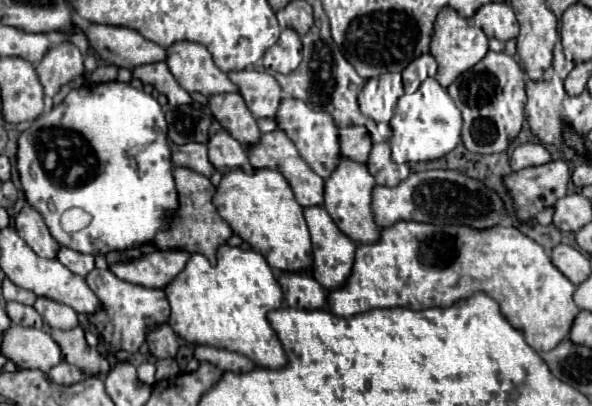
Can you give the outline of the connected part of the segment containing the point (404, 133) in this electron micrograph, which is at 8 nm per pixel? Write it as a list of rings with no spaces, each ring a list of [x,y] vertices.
[[[428,77],[416,93],[402,95],[396,105],[396,113],[390,119],[392,137],[392,159],[402,163],[416,163],[416,161],[432,161],[448,155],[460,143],[460,129],[462,129],[462,115],[452,97],[440,83]]]

